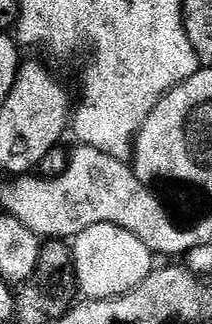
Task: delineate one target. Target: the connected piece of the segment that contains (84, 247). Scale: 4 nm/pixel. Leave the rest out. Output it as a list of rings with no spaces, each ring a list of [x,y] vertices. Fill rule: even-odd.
[[[112,222],[93,224],[73,239],[73,265],[77,290],[84,299],[116,298],[151,275],[153,251],[133,232]]]

